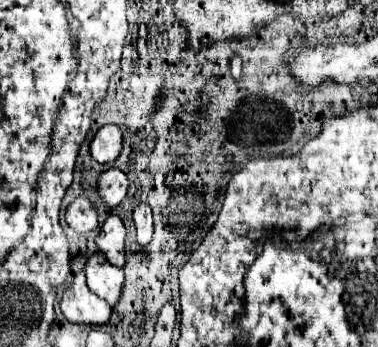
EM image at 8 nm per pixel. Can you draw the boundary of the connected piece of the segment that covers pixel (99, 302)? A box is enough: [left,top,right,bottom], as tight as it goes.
[60,273,112,325]

